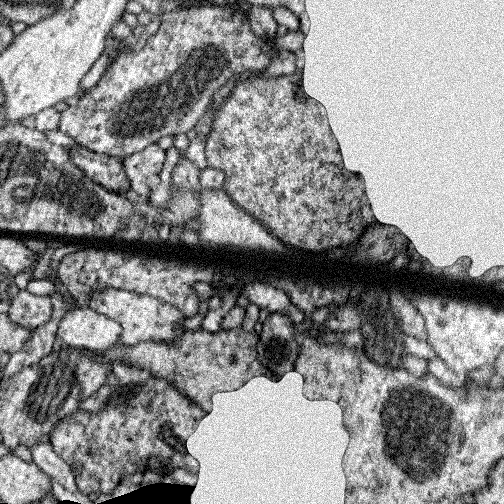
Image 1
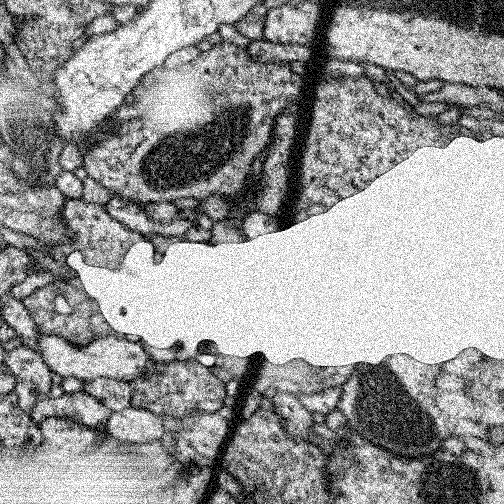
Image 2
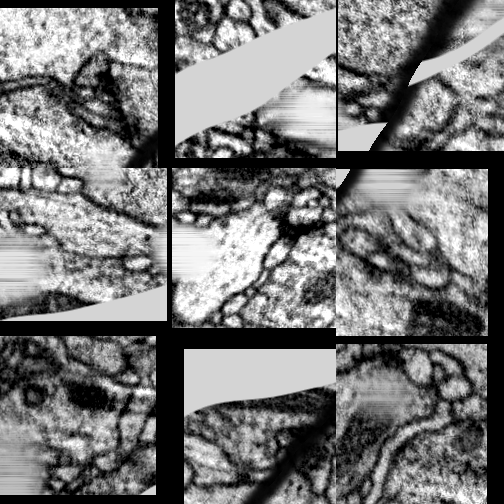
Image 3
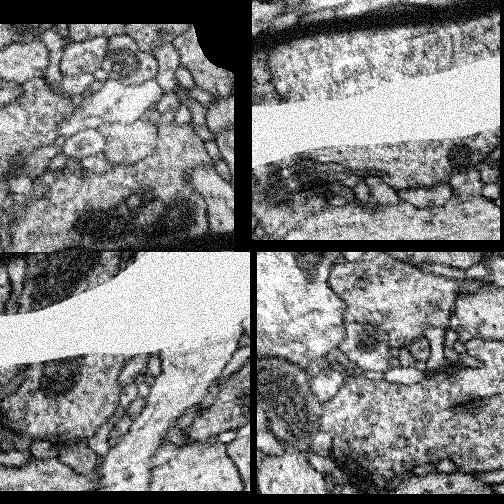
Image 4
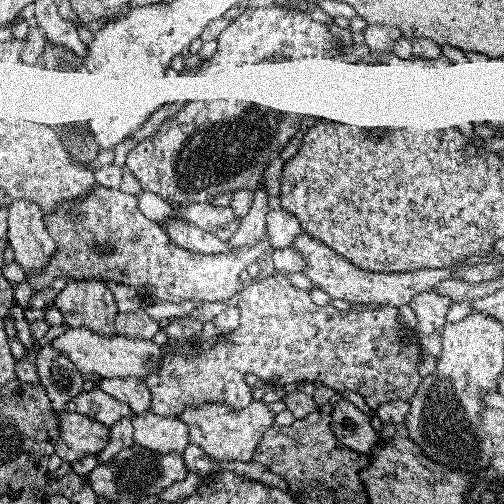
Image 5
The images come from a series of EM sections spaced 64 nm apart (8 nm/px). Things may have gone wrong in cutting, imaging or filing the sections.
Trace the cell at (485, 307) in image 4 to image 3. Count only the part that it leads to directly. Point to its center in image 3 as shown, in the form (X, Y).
(211, 467)

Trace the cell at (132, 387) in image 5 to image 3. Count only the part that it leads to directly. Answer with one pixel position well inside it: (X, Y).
(238, 10)

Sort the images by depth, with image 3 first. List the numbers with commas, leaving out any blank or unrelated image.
3, 1, 4, 5, 2

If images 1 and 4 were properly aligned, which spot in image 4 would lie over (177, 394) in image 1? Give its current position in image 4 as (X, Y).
(443, 263)

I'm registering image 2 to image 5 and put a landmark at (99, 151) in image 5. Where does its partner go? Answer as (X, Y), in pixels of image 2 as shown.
(59, 156)

